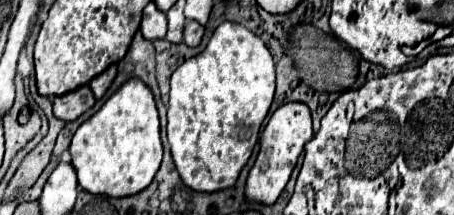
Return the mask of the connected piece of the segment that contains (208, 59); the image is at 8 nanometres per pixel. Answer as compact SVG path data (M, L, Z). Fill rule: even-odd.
M237 22L215 28L209 44L171 76L167 140L185 186L197 192L231 188L247 164L275 94L275 64L265 42Z

